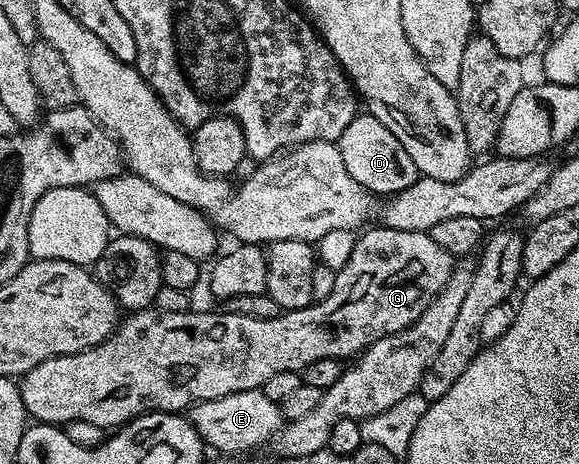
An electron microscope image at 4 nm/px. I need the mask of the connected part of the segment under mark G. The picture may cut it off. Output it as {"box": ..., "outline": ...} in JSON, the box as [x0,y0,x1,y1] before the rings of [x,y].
{"box":[21,227,456,430],"outline":[[[367,227],[361,233],[363,236],[357,237],[348,262],[336,271],[332,294],[310,303],[307,308],[282,310],[272,318],[256,318],[233,310],[191,310],[172,314],[161,312],[157,306],[131,311],[127,315],[130,317],[127,320],[125,317],[118,330],[104,343],[76,354],[48,358],[48,362],[40,362],[40,366],[21,377],[27,417],[40,424],[59,426],[83,420],[103,430],[114,430],[149,412],[182,414],[202,400],[215,400],[228,394],[261,388],[272,374],[301,373],[312,366],[312,362],[345,362],[357,357],[380,338],[414,325],[440,294],[456,267],[450,253],[436,246],[429,232],[377,227]]]}

